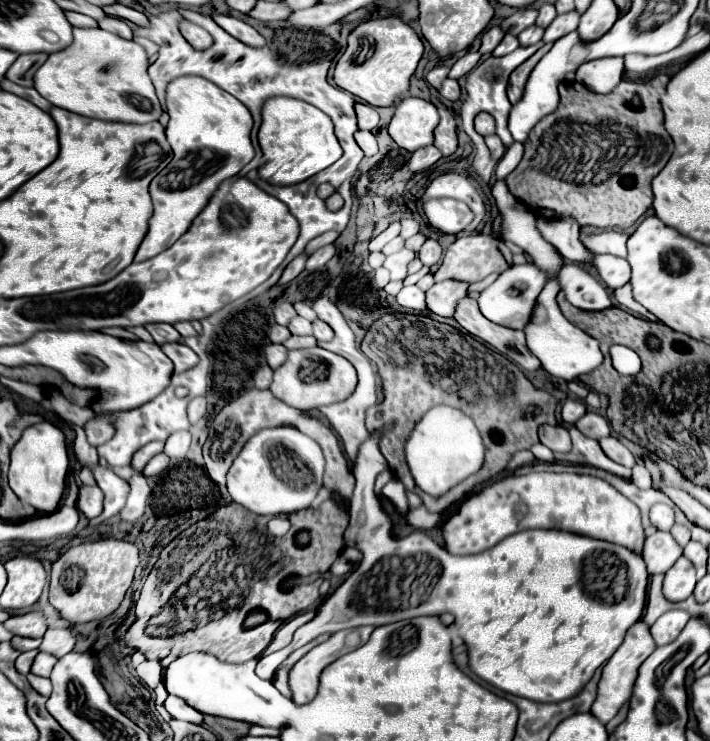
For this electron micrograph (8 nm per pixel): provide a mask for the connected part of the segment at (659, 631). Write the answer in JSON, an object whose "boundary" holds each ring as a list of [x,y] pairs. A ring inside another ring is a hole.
{"boundary":[[[669,610],[663,616],[659,616],[659,620],[651,626],[651,636],[657,642],[657,646],[665,646],[671,640],[675,640],[689,622],[689,618],[691,616],[685,610]]]}

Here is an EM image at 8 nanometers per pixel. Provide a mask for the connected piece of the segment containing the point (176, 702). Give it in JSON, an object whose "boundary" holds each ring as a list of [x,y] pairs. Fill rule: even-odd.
{"boundary":[[[169,696],[165,700],[165,708],[177,720],[185,720],[185,722],[193,722],[193,724],[203,724],[203,714],[197,712],[195,708],[187,706],[185,700],[181,700],[177,696]]]}

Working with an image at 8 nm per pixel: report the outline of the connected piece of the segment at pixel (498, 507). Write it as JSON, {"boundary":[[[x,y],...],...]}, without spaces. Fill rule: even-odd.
{"boundary":[[[531,472],[525,476],[509,474],[461,500],[457,510],[459,512],[449,516],[441,526],[445,550],[451,554],[479,554],[503,538],[529,528],[569,530],[623,544],[633,552],[641,552],[645,542],[639,508],[611,484],[593,476],[555,472]]]}

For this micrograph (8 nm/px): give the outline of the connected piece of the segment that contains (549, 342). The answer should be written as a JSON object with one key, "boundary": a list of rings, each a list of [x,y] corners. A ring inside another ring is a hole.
{"boundary":[[[553,280],[547,282],[547,286],[543,288],[543,292],[537,298],[537,312],[533,310],[531,322],[525,326],[525,336],[527,336],[529,350],[541,360],[541,366],[545,370],[553,378],[561,378],[565,382],[571,382],[571,380],[579,378],[581,374],[593,372],[603,362],[603,354],[601,354],[599,342],[595,338],[591,338],[589,334],[585,334],[583,330],[573,326],[563,316],[559,304],[555,300],[557,292],[559,292],[559,286]]]}

